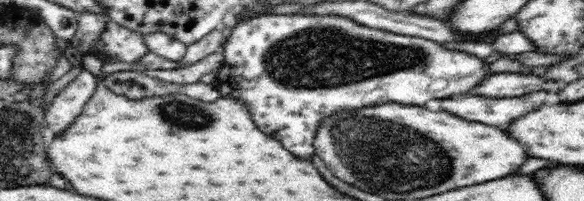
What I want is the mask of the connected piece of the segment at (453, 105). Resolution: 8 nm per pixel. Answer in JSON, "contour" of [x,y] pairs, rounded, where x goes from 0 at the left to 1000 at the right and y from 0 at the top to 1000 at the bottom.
{"contour":[[[921,443],[904,473],[860,493],[813,478],[808,458],[789,478],[755,493],[757,542],[798,602],[830,612],[860,637],[860,622],[877,612],[880,592],[918,552],[935,512],[935,483],[943,453]]]}

